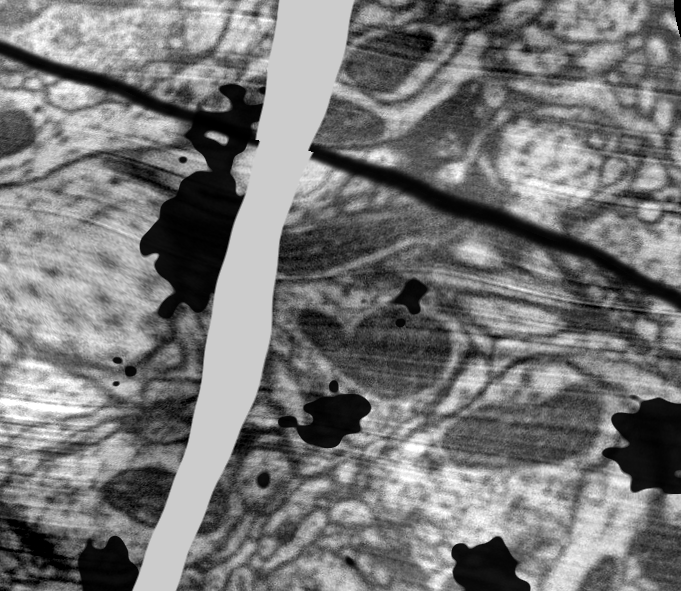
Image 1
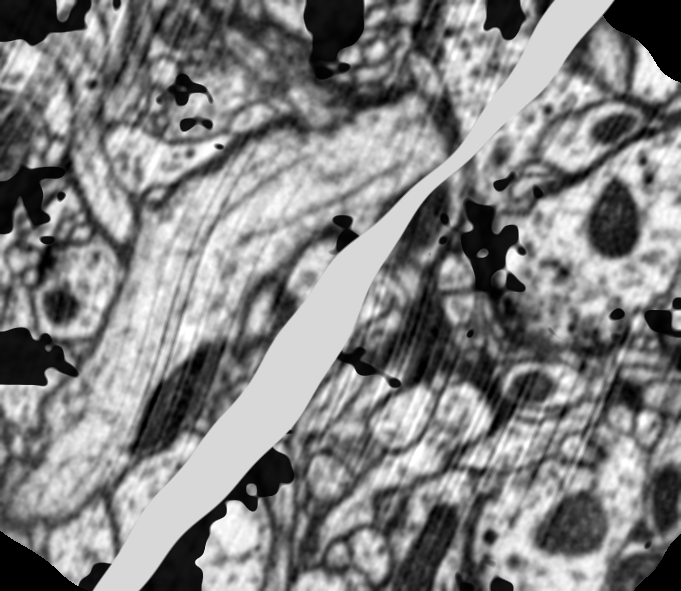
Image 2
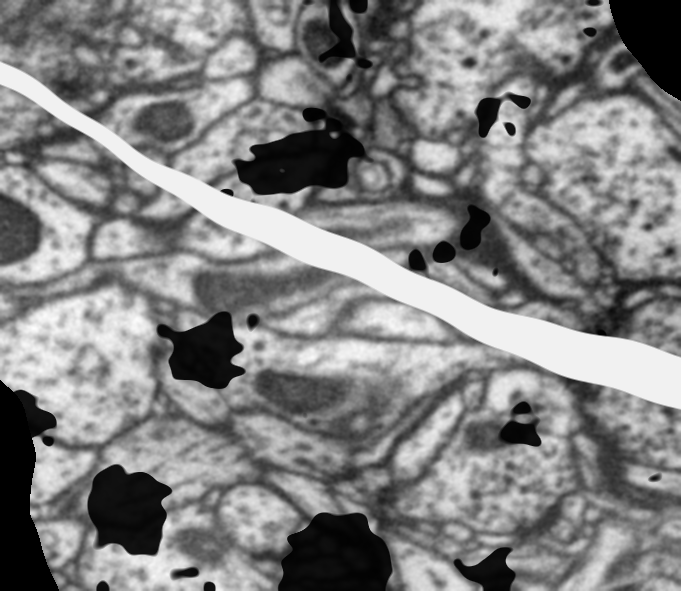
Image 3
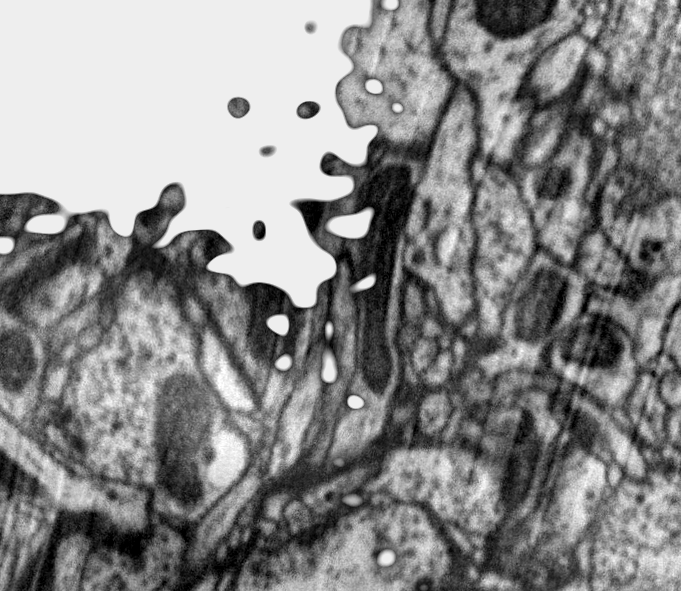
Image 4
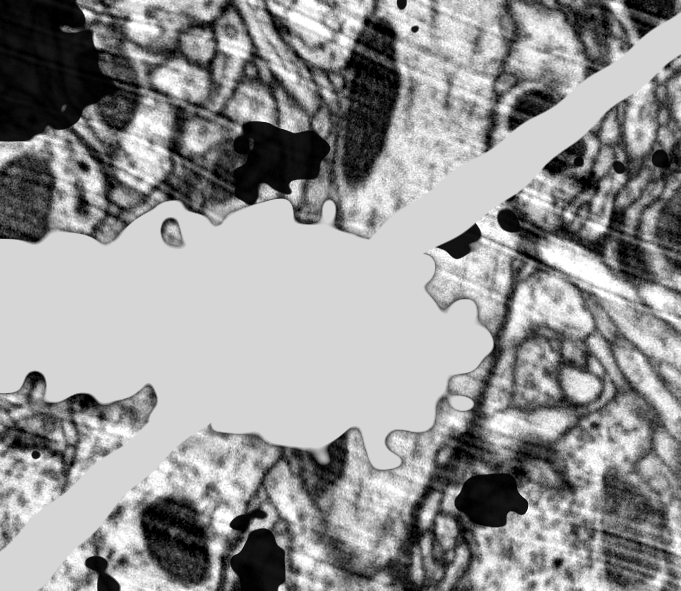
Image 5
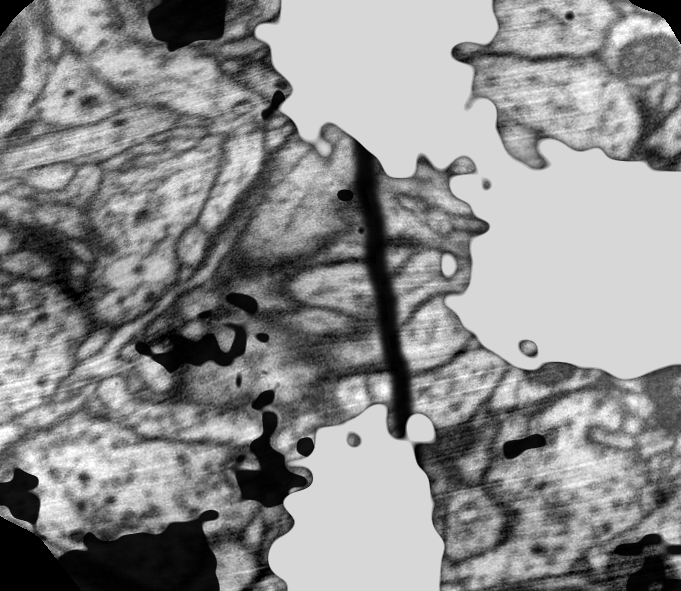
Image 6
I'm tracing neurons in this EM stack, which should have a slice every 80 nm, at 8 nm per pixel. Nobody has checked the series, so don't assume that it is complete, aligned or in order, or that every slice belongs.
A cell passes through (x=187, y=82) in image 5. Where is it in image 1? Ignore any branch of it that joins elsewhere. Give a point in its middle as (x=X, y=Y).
(x=75, y=94)

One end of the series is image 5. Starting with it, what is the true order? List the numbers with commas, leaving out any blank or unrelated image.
5, 2, 6, 3, 4, 1

